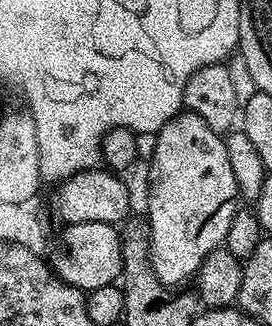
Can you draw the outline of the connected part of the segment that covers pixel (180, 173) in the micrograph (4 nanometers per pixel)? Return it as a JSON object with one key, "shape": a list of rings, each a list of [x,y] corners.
{"shape":[[[191,113],[175,115],[165,127],[161,127],[159,131],[155,132],[154,139],[156,139],[156,148],[152,151],[152,180],[148,183],[148,212],[146,212],[146,218],[150,225],[148,240],[152,254],[152,271],[158,277],[158,281],[162,281],[166,285],[184,285],[187,284],[184,283],[187,279],[189,282],[195,276],[197,269],[202,265],[202,261],[206,261],[209,253],[224,246],[224,238],[230,230],[230,224],[234,221],[238,210],[237,187],[233,170],[230,169],[225,140],[214,129],[210,129],[210,125],[206,125],[206,121],[202,121],[202,117]]]}

